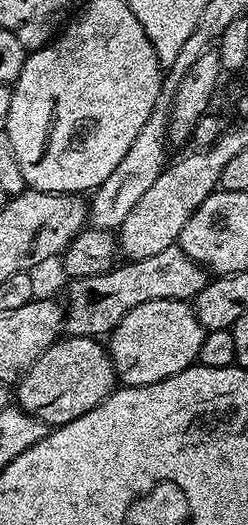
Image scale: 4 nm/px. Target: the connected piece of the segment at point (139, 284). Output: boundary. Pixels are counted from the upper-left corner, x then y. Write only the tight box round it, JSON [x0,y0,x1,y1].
[63,243,210,338]

